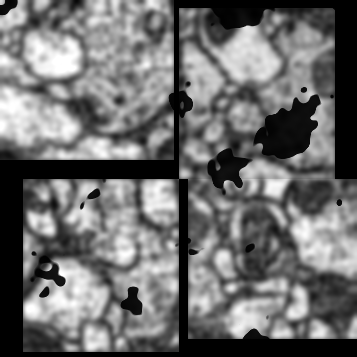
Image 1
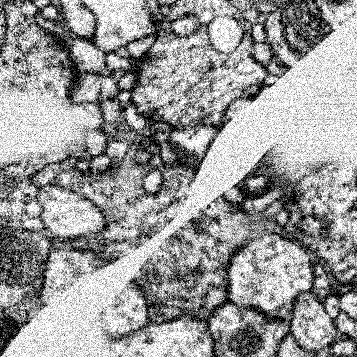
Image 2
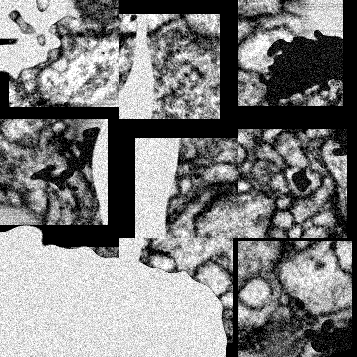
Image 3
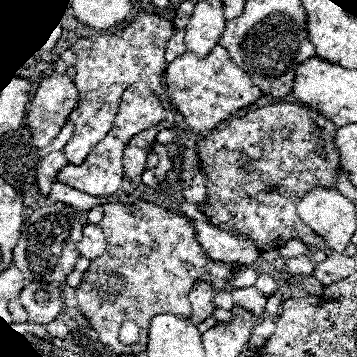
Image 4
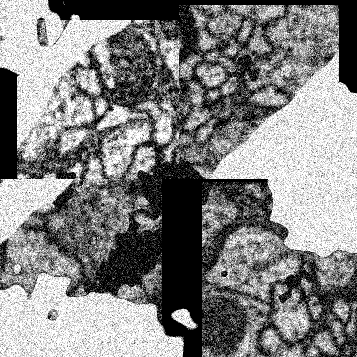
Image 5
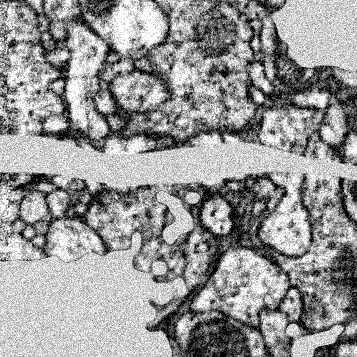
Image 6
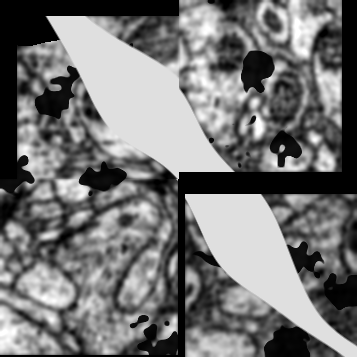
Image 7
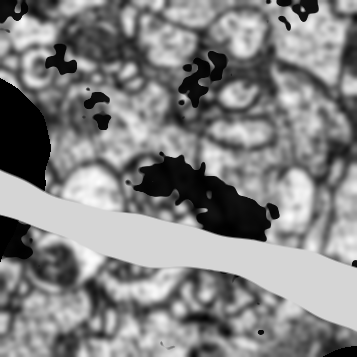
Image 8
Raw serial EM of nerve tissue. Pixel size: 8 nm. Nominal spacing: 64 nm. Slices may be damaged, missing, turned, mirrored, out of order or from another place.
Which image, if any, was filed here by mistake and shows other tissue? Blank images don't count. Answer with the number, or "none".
none

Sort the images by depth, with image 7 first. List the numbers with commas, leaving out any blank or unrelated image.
7, 8, 6, 1, 4, 5, 3, 2

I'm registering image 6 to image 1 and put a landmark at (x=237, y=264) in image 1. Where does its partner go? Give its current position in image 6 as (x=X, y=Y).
(x=267, y=71)

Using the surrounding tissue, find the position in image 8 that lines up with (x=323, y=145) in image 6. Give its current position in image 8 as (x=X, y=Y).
(x=167, y=10)

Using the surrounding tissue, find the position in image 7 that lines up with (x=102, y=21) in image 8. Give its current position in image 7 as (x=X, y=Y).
(x=307, y=105)

